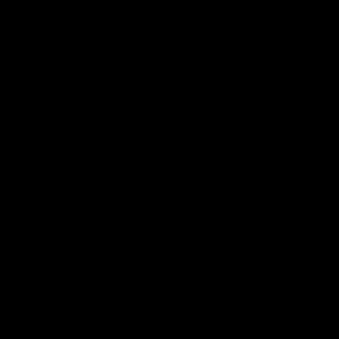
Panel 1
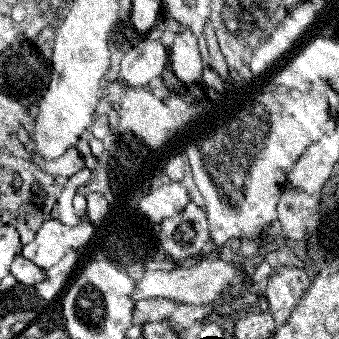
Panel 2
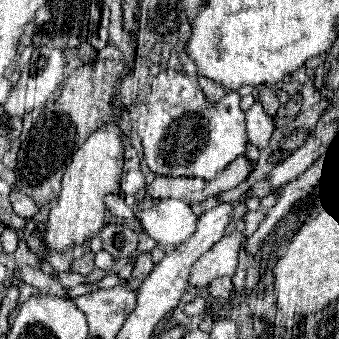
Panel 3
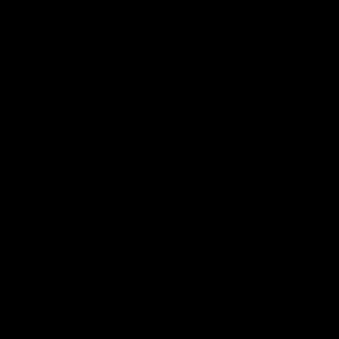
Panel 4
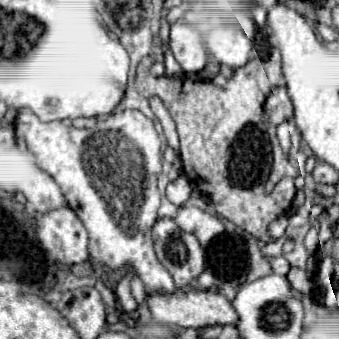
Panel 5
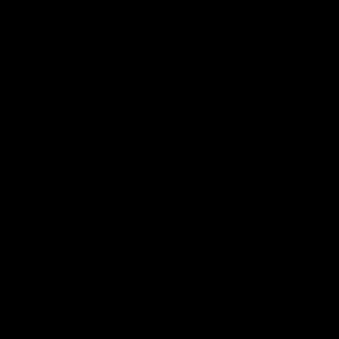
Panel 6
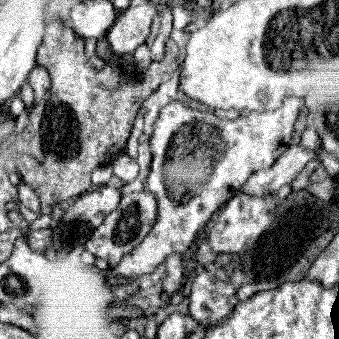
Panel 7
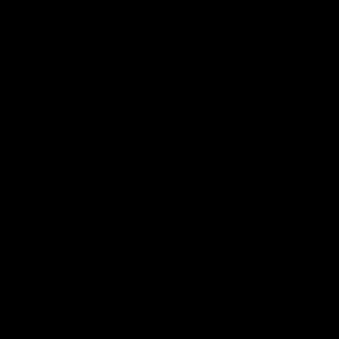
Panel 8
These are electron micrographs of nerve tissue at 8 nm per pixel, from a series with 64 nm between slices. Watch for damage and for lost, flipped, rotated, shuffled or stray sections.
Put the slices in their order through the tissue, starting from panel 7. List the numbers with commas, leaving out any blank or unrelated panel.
7, 5, 2, 3

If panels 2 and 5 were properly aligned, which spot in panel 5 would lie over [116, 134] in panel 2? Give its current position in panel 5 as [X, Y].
[262, 120]

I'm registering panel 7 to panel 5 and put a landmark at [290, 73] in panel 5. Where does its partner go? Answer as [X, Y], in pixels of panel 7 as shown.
[45, 14]

